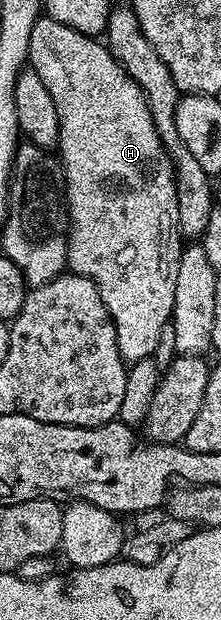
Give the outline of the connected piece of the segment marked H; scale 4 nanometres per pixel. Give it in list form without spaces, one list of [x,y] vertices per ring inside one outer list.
[[[39,17],[32,25],[32,37],[28,37],[28,53],[26,54],[29,70],[36,73],[44,81],[45,88],[52,95],[52,101],[58,107],[60,137],[57,150],[62,160],[62,171],[66,175],[66,209],[68,212],[68,253],[66,262],[69,270],[76,275],[83,275],[92,280],[96,289],[100,289],[100,297],[114,318],[116,341],[127,364],[135,363],[141,359],[153,356],[156,345],[160,341],[160,333],[164,333],[164,325],[171,322],[176,301],[176,273],[180,269],[180,257],[184,246],[183,236],[178,229],[178,206],[176,205],[176,185],[174,184],[174,165],[170,155],[162,146],[160,137],[156,133],[156,125],[152,121],[152,113],[146,104],[144,93],[132,81],[132,77],[125,71],[118,58],[110,51],[105,42],[97,38],[81,35],[76,29],[64,25],[60,21],[49,17]]]

